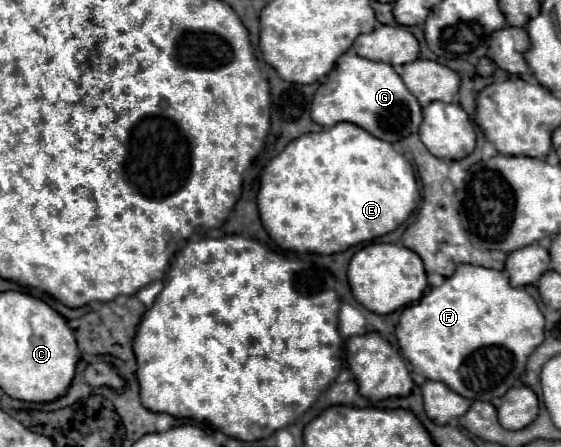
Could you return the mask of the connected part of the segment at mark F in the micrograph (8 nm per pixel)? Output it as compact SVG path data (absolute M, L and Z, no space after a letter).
M460 264L442 286L430 288L420 302L408 306L400 314L396 337L402 356L410 362L416 374L444 382L464 398L494 402L518 382L524 374L528 356L544 342L544 316L524 288L510 286L506 272Z

